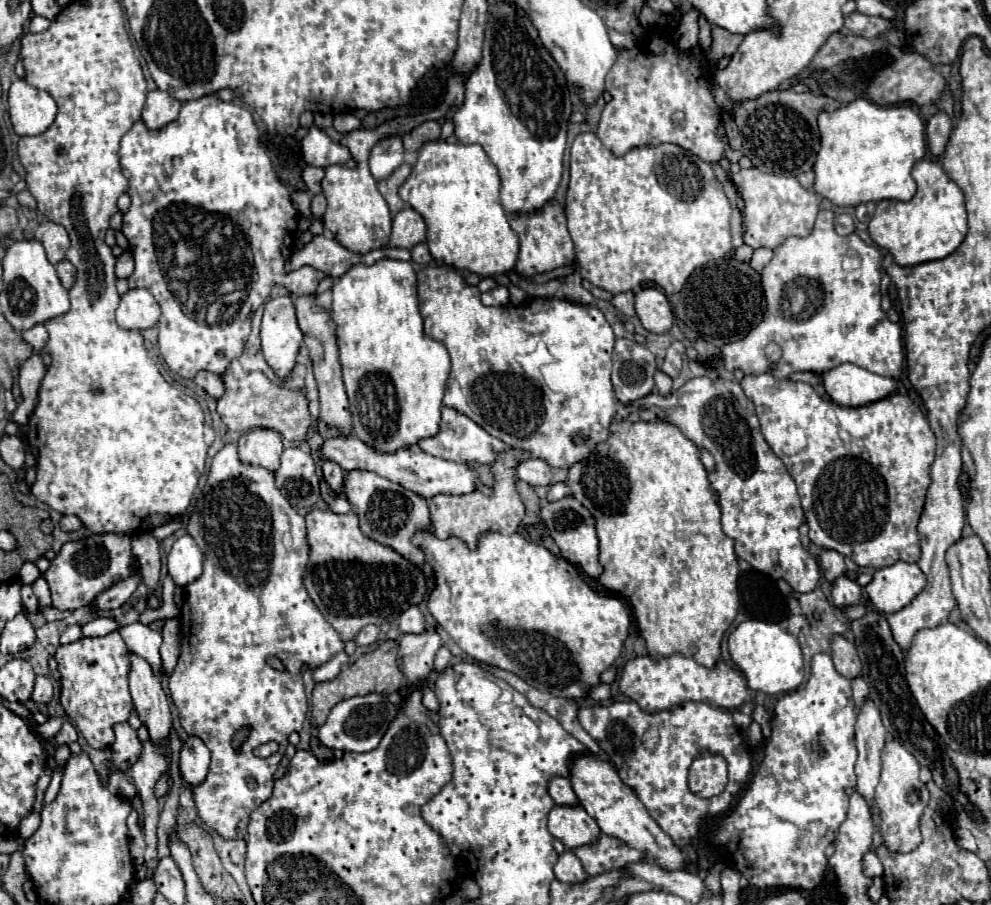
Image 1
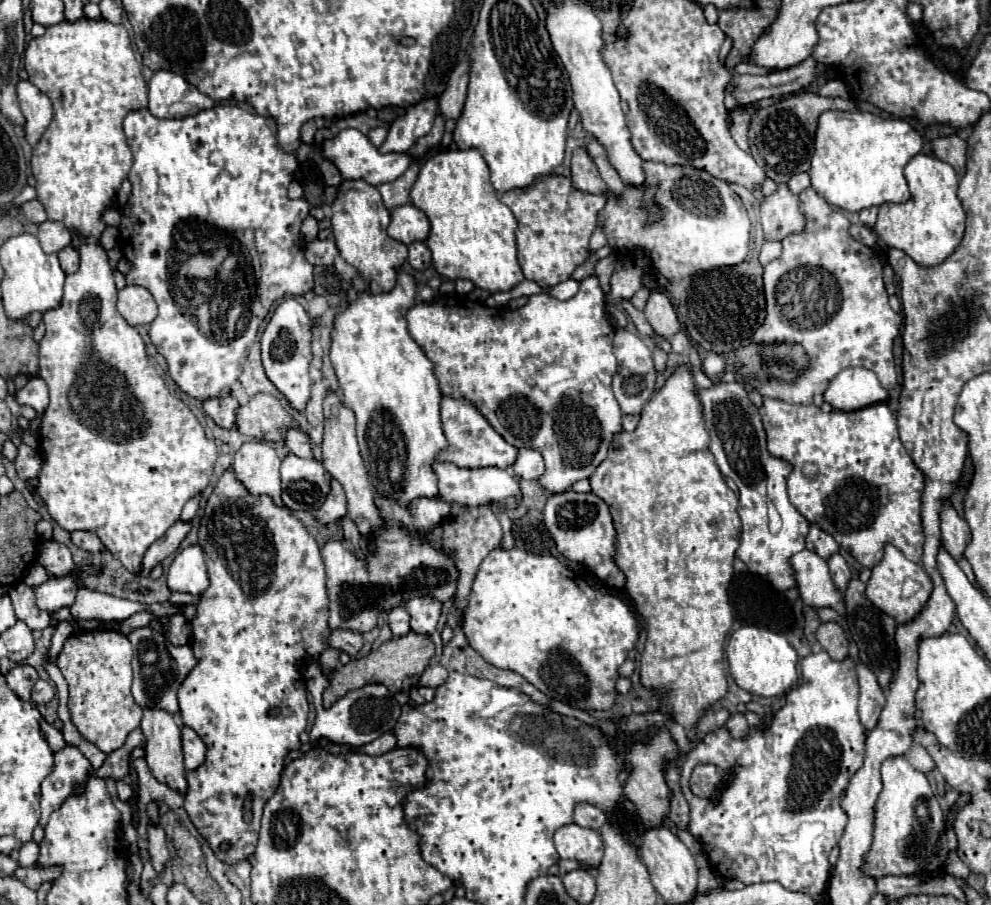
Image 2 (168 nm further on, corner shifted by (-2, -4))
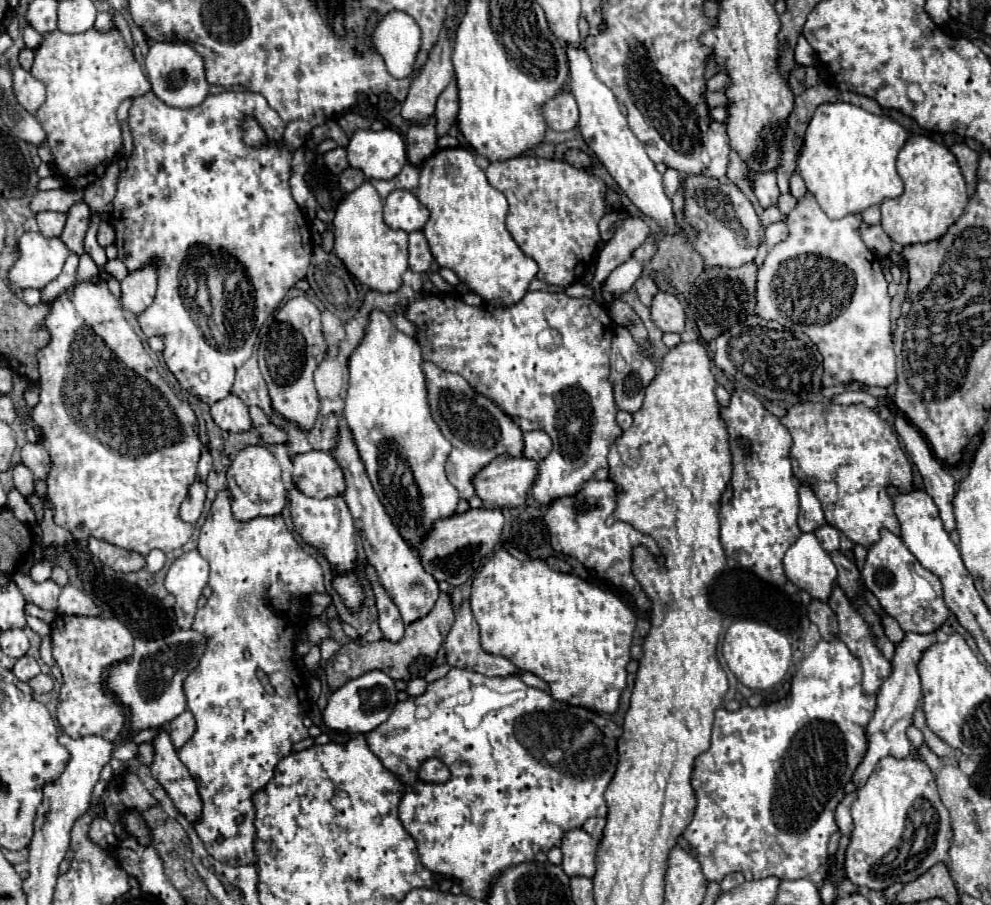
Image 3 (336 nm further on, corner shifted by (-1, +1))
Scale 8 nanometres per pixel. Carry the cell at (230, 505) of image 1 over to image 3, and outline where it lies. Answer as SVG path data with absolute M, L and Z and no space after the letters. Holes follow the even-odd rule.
M221 491L213 501L209 519L199 535L199 553L209 563L209 585L213 589L207 605L195 615L193 629L201 631L209 643L197 669L185 679L187 709L195 715L195 735L177 751L179 759L197 781L199 795L203 799L201 819L195 823L195 831L205 843L209 855L229 865L257 863L253 851L255 839L255 811L251 795L265 787L273 777L275 765L293 751L293 745L309 737L303 725L303 713L307 707L307 693L295 675L295 637L301 633L303 619L299 613L301 603L311 593L323 593L323 571L315 557L305 553L289 533L281 515L273 519L257 517L247 523L239 523L231 513L229 491ZM277 603L287 607L285 613L273 611Z

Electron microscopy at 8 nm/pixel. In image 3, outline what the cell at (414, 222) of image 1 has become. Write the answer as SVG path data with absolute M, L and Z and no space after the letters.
M395 189L385 199L385 223L391 229L401 231L419 231L429 219L427 207L415 197L415 193L407 189Z

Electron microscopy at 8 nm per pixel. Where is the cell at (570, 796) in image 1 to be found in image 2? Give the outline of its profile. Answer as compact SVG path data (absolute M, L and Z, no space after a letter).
M576 804L574 806L574 822L586 828L600 828L606 824L606 814L592 804Z

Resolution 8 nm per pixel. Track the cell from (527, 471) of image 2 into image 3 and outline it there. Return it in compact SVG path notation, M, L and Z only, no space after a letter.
M529 431L525 437L525 457L529 459L545 459L551 451L551 437L545 431Z

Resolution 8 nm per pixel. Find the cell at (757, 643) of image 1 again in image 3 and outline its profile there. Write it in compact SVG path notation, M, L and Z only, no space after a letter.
M737 619L727 629L721 653L723 653L727 667L733 671L733 675L751 689L769 689L769 687L777 685L785 677L785 673L791 665L789 639L769 624L757 623L751 619Z

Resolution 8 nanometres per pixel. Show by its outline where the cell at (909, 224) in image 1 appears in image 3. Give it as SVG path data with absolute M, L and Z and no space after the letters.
M911 135L897 155L897 173L905 183L905 191L901 197L885 199L881 203L883 231L901 245L929 243L939 239L949 225L961 217L969 199L955 155L945 145L925 135Z

